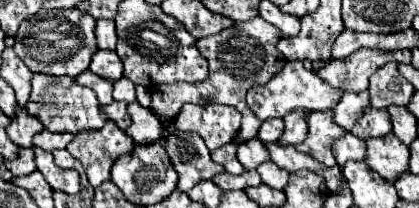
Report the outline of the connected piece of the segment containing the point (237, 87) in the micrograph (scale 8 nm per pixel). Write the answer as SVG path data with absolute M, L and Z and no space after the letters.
M253 17L243 23L235 23L233 27L213 35L213 37L203 37L197 41L197 49L201 55L209 61L209 77L197 85L157 85L153 89L153 101L151 109L167 119L173 119L179 115L181 107L185 103L223 103L223 105L233 105L241 115L243 123L237 133L237 141L249 141L257 135L257 129L261 127L261 121L257 115L249 109L245 103L245 93L259 83L267 83L273 75L277 75L283 65L287 63L285 57L277 51L277 41L281 39L281 33L277 27L271 23L263 21L261 17Z

